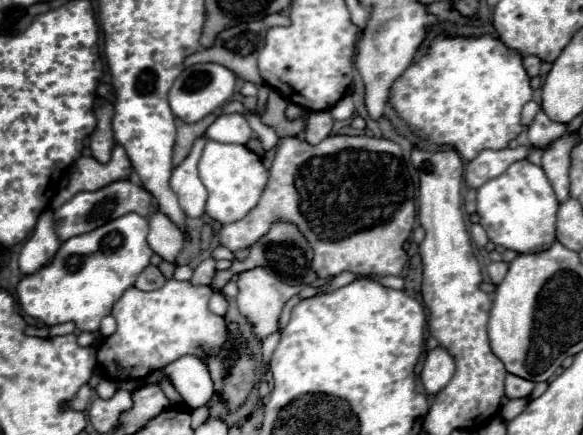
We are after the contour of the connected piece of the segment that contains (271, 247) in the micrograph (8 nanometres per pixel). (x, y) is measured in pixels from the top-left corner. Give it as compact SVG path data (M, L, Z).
M275 222L271 226L271 230L257 244L253 244L249 248L249 258L245 262L233 262L231 268L227 268L227 270L219 270L213 276L211 286L215 290L223 290L223 286L231 280L231 276L251 270L251 268L257 268L257 266L265 268L265 270L273 270L275 276L279 276L283 282L297 286L297 284L303 284L303 278L311 266L311 258L313 258L313 250L311 250L309 242L305 240L305 236L299 232L299 228L293 224L287 224L287 222Z

